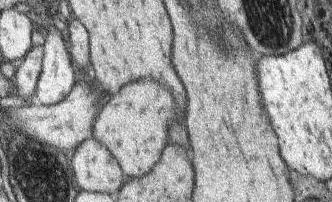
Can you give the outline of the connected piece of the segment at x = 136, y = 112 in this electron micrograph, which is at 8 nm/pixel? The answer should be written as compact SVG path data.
M137 80L125 84L102 107L92 127L92 137L107 146L125 178L142 178L155 166L161 150L167 144L167 126L175 116L175 106L169 90L153 80Z

